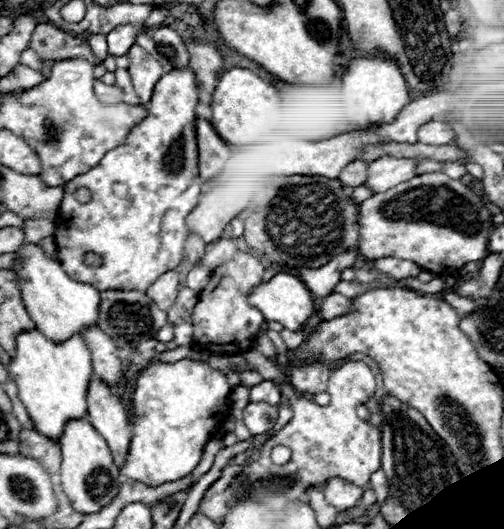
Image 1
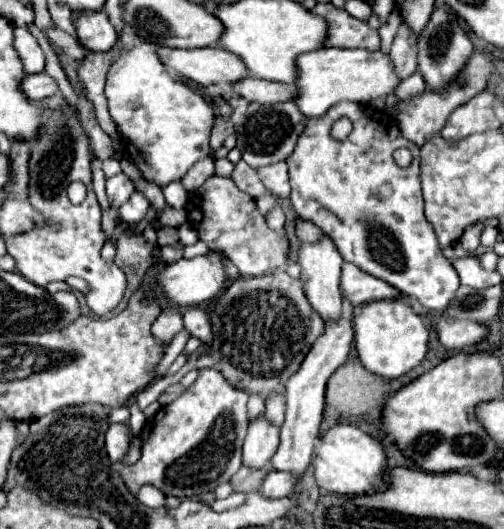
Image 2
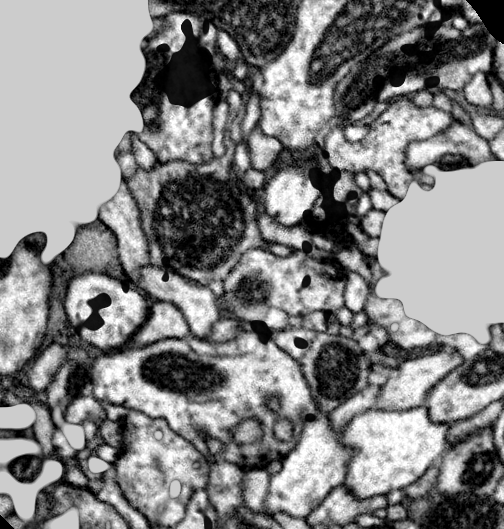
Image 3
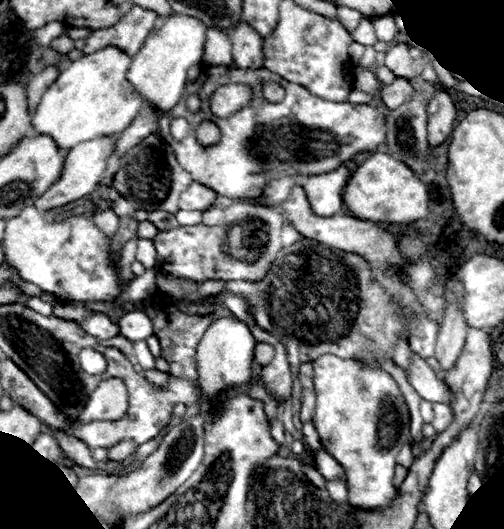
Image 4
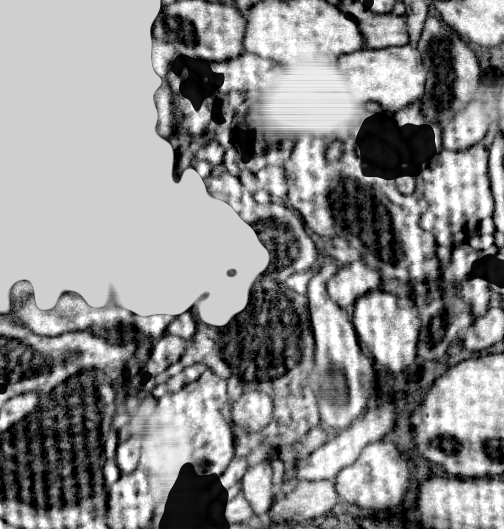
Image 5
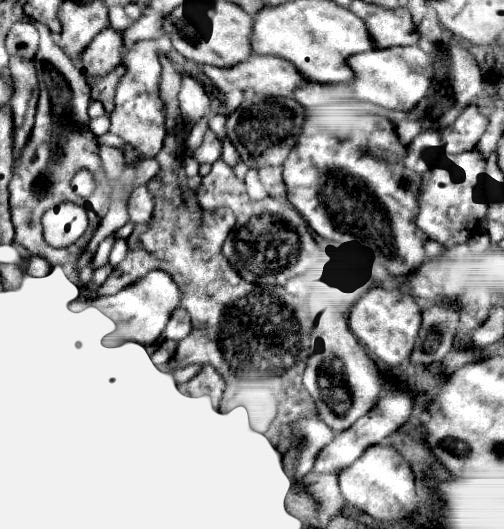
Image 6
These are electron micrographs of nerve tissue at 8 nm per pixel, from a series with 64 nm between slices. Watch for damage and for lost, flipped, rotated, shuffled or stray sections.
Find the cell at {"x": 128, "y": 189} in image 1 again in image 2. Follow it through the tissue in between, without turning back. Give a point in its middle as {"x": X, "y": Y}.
{"x": 354, "y": 191}

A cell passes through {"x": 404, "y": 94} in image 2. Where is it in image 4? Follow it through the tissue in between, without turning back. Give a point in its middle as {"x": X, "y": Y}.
{"x": 218, "y": 50}

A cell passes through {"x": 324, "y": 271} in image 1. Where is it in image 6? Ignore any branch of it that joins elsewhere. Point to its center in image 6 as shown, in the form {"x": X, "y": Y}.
{"x": 180, "y": 327}

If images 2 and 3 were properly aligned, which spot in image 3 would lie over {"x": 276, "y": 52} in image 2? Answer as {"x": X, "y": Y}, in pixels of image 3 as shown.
{"x": 384, "y": 433}

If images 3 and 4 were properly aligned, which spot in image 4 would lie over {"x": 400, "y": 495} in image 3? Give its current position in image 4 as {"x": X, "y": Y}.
{"x": 64, "y": 64}

